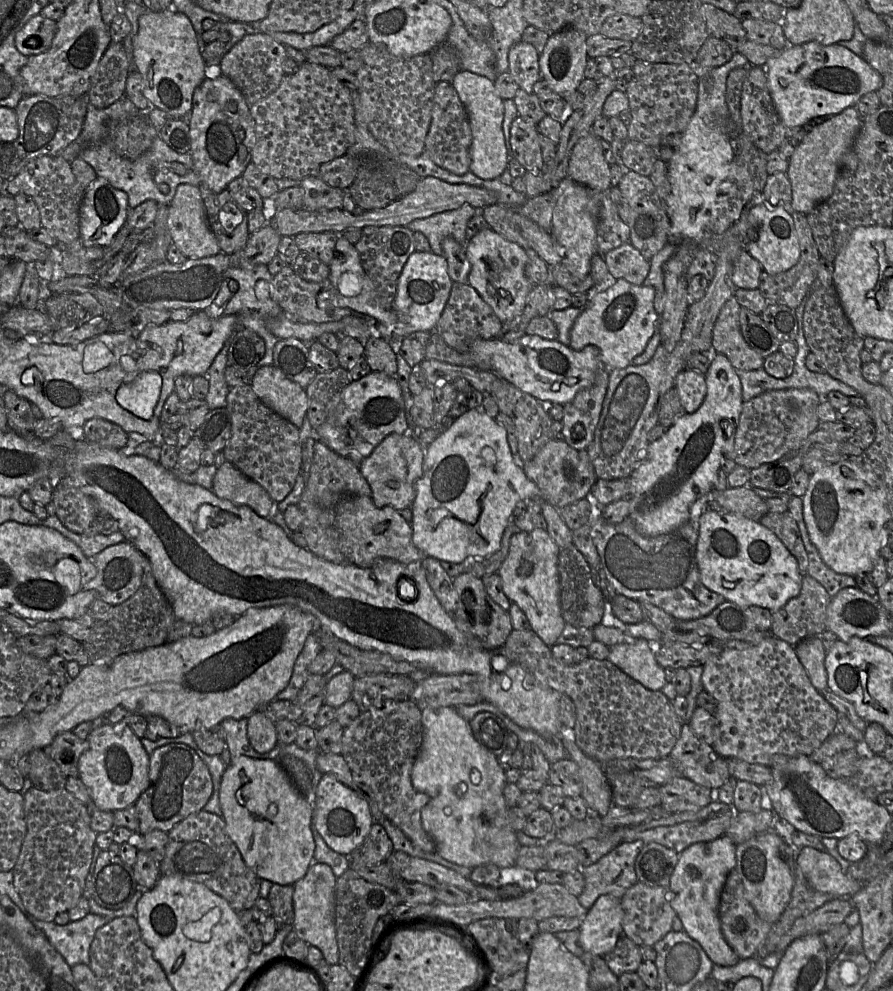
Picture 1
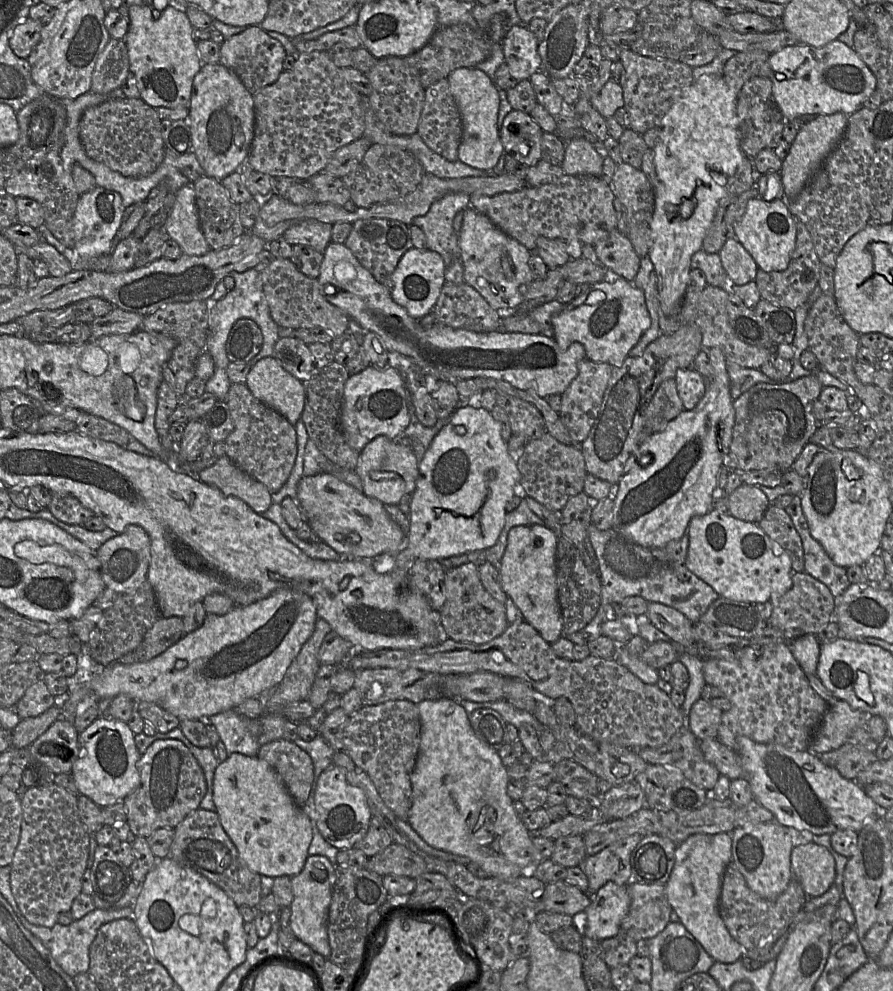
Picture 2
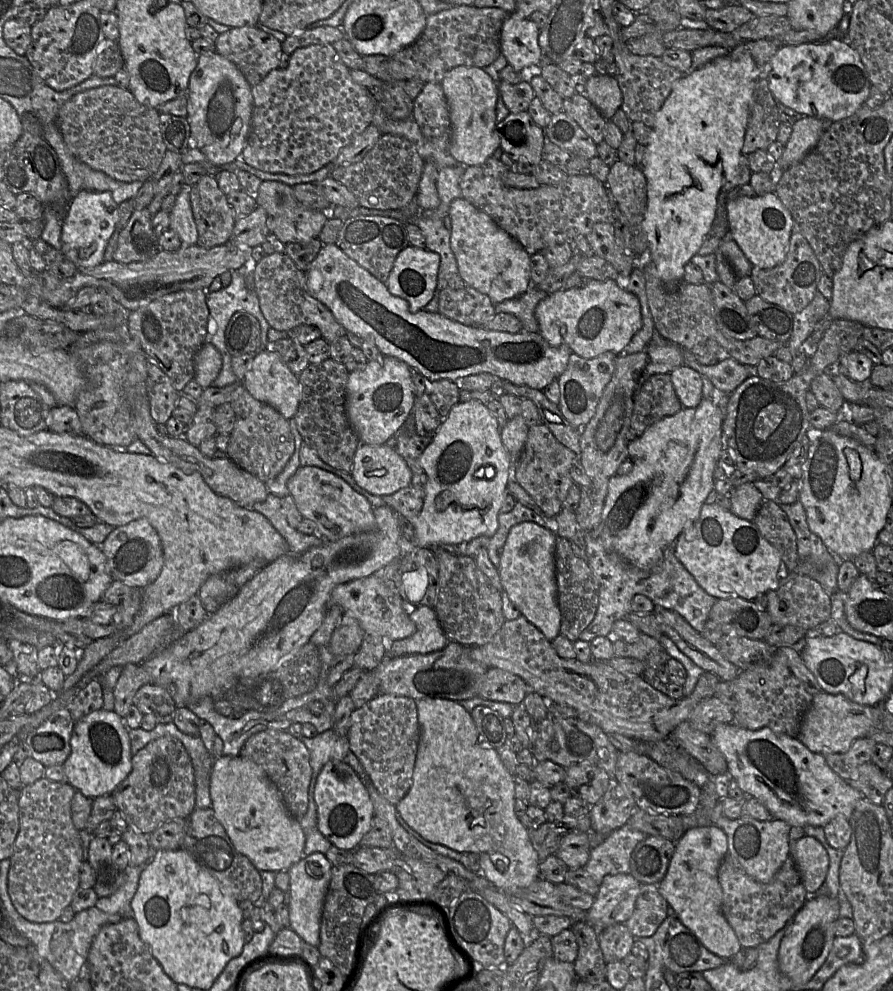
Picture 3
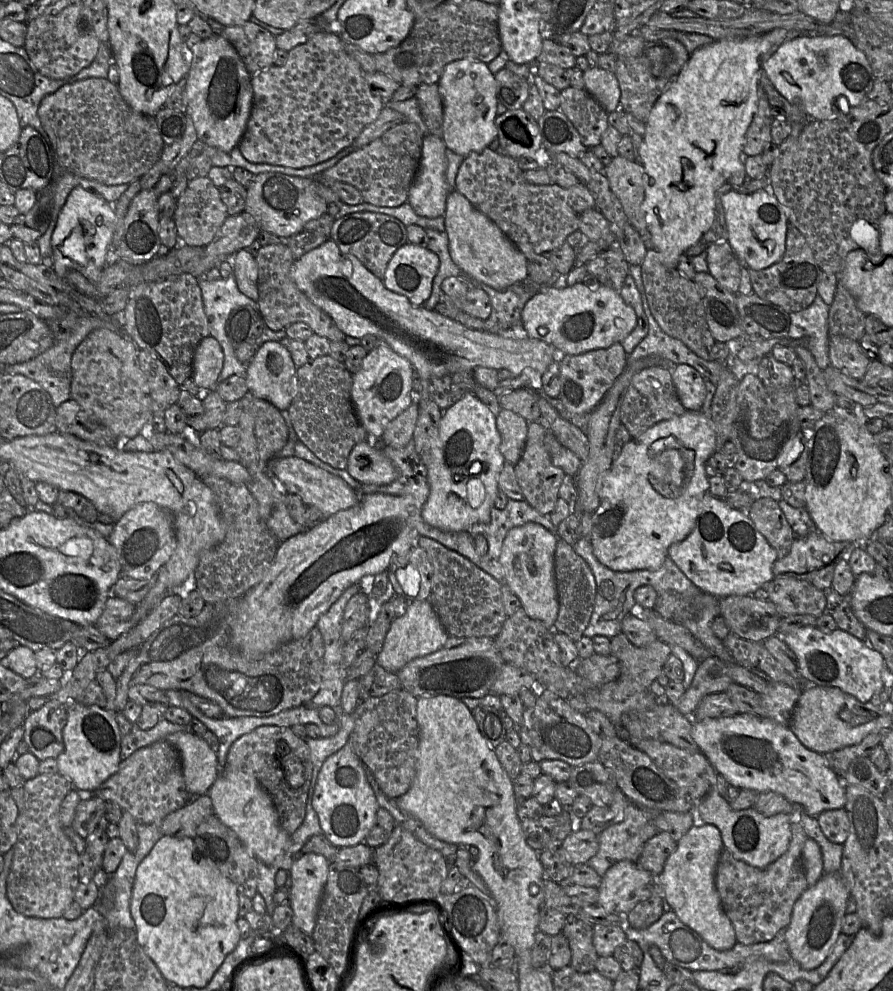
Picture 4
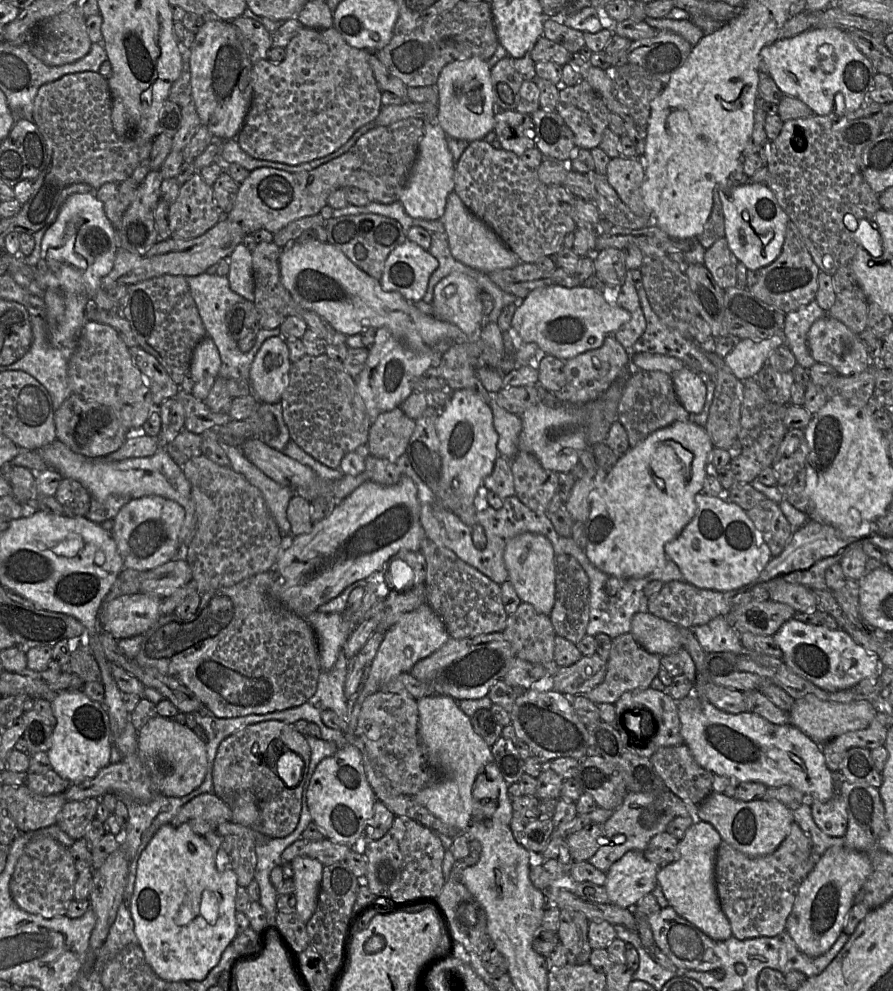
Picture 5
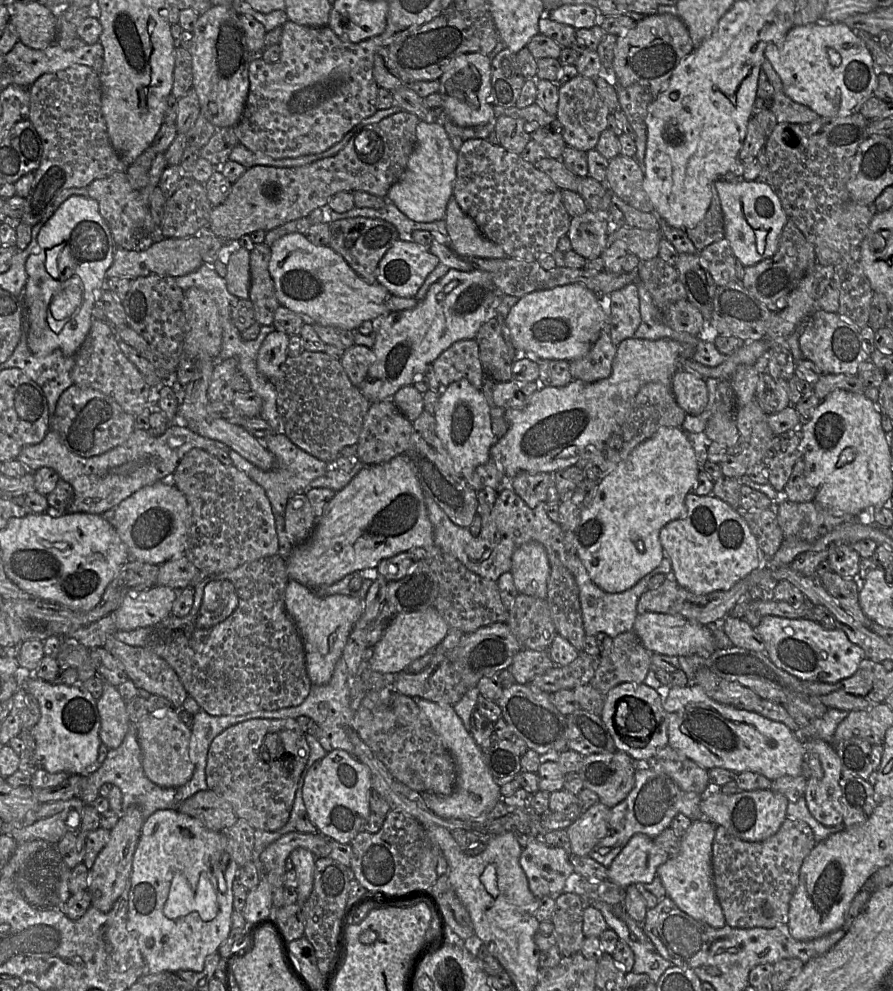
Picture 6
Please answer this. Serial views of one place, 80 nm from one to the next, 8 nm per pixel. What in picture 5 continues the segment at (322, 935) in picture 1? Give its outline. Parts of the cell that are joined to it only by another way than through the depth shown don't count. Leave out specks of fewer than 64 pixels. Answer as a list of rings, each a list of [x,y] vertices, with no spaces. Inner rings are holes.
[[[297,856],[291,861],[295,883],[296,913],[307,923],[315,912],[324,865],[308,856]]]

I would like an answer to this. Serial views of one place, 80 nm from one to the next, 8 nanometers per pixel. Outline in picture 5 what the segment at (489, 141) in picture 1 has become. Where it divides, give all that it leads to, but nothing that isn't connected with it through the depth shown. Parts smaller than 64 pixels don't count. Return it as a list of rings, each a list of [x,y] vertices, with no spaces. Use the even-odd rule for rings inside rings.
[[[474,56],[448,63],[435,86],[438,91],[436,122],[447,136],[469,143],[483,140],[487,133],[494,130],[498,106],[493,95],[491,68],[486,60]]]

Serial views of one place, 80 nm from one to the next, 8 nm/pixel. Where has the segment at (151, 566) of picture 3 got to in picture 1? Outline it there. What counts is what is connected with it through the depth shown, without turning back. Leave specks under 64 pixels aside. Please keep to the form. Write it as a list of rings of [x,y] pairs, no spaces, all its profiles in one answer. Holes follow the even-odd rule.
[[[127,540],[105,548],[90,558],[97,574],[84,589],[94,589],[98,597],[112,606],[123,603],[141,584],[144,557]]]

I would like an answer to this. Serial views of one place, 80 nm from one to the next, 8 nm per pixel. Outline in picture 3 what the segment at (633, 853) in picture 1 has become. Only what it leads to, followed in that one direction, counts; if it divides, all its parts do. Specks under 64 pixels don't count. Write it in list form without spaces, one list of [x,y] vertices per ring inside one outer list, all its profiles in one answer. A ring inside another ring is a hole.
[[[627,824],[615,829],[590,851],[584,866],[588,874],[600,886],[606,875],[629,874],[630,857],[636,845],[647,835]]]

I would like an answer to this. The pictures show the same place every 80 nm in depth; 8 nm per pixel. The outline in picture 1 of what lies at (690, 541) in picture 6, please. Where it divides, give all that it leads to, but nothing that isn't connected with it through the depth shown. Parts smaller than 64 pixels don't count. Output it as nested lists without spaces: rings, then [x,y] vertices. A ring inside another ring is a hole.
[[[708,509],[698,521],[698,533],[696,559],[700,579],[727,601],[743,607],[764,607],[773,613],[800,593],[803,576],[796,558],[759,521]]]

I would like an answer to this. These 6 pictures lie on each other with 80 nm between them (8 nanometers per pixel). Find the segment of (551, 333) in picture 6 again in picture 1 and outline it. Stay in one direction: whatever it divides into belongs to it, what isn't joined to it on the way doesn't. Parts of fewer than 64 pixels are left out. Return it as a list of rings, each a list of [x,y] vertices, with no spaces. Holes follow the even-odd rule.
[[[624,279],[616,282],[604,291],[594,294],[575,320],[571,331],[569,347],[581,350],[587,345],[599,348],[600,360],[608,368],[626,368],[633,359],[643,353],[654,334],[658,314],[654,308],[655,290],[651,286],[633,285]]]

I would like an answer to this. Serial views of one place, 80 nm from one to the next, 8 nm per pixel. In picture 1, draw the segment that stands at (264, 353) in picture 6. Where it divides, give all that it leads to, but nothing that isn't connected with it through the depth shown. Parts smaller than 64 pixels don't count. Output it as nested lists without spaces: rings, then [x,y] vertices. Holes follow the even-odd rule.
[[[274,365],[259,368],[250,384],[257,397],[267,407],[281,417],[287,419],[296,427],[301,427],[308,408],[308,399],[305,389],[303,389],[299,384],[288,379]]]

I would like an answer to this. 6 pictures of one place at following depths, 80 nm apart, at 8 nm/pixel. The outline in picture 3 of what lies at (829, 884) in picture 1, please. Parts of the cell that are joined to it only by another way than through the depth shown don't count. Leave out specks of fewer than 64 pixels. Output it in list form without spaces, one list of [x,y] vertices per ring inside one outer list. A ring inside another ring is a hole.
[[[804,836],[793,847],[793,859],[809,894],[815,894],[825,883],[829,855],[814,837]]]

